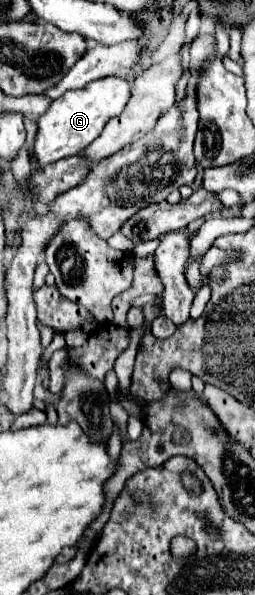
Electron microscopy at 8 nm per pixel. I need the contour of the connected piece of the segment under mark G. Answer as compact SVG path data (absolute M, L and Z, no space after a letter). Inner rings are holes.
M104 77L98 81L90 81L82 89L72 89L62 97L54 99L44 115L38 117L38 133L36 143L32 145L34 161L44 167L56 163L64 157L72 157L82 153L104 129L104 125L122 113L124 105L130 99L130 83L122 77Z

